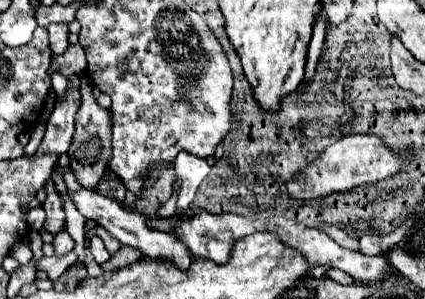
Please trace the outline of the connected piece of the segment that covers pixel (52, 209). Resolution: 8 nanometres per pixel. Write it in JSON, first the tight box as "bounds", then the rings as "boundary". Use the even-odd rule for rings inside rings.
{"bounds":[42,179,66,233],"boundary":[[[48,179],[48,183],[46,183],[46,193],[48,193],[48,197],[46,197],[46,203],[42,205],[44,207],[44,211],[46,211],[46,223],[44,223],[44,227],[50,231],[50,233],[60,233],[60,231],[64,231],[66,229],[66,213],[64,213],[64,205],[62,205],[62,199],[58,197],[58,193],[54,191],[54,183],[52,183],[52,179]]]}

